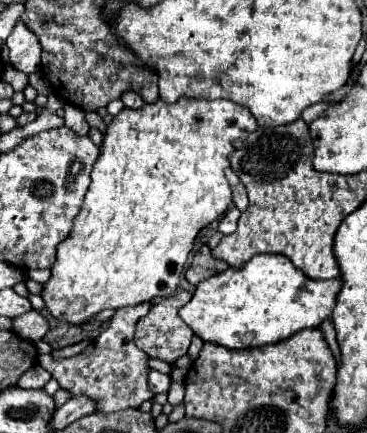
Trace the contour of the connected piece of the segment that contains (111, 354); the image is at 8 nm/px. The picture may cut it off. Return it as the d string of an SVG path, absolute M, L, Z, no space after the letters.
M139 303L133 307L121 307L109 319L109 327L95 339L91 345L69 359L55 359L53 355L41 355L39 365L47 369L63 389L73 395L87 395L97 401L97 411L111 413L129 407L139 407L145 399L151 399L153 393L147 387L147 359L133 341L135 325L141 317L149 313L153 303Z

